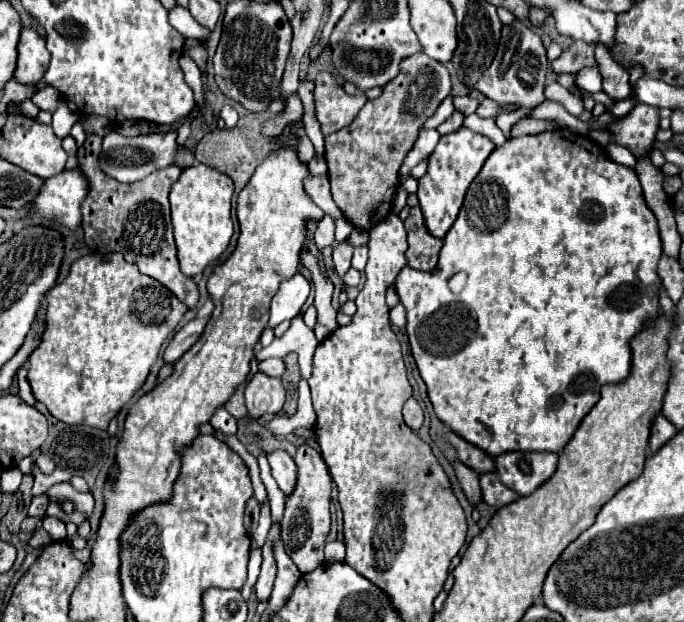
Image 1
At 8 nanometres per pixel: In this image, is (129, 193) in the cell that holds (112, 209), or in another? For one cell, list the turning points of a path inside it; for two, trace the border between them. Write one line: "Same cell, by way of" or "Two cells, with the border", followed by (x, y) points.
Same cell, by way of (125, 207)

